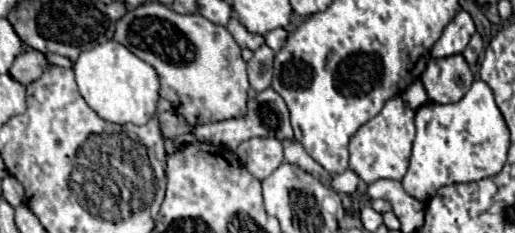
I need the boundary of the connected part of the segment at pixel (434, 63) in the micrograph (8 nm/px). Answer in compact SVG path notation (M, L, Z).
M462 54L448 56L448 58L432 58L422 74L422 84L428 92L428 100L436 104L454 104L460 102L474 76L470 66L466 64Z

